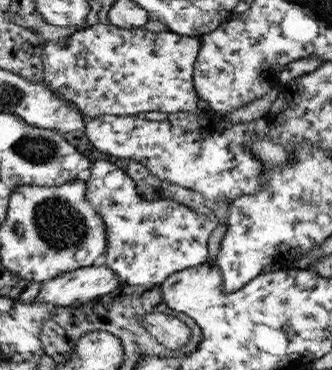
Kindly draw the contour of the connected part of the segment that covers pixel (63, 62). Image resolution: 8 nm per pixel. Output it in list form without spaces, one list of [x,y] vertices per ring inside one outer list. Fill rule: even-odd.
[[[108,22],[102,25],[93,25],[85,29],[81,29],[77,34],[73,35],[73,38],[67,42],[56,42],[49,41],[44,53],[44,60],[46,63],[46,82],[50,82],[50,86],[54,87],[55,91],[58,91],[63,98],[74,102],[79,107],[79,111],[87,116],[88,119],[96,117],[102,117],[103,115],[118,115],[121,116],[132,116],[132,115],[143,115],[147,112],[161,111],[164,113],[179,113],[179,112],[191,112],[191,114],[197,114],[200,109],[198,108],[197,100],[198,93],[194,87],[194,69],[196,61],[198,60],[198,54],[203,48],[203,40],[200,37],[185,37],[179,34],[174,34],[169,30],[158,33],[145,30],[143,28],[135,28],[127,30],[125,27],[115,26]]]

